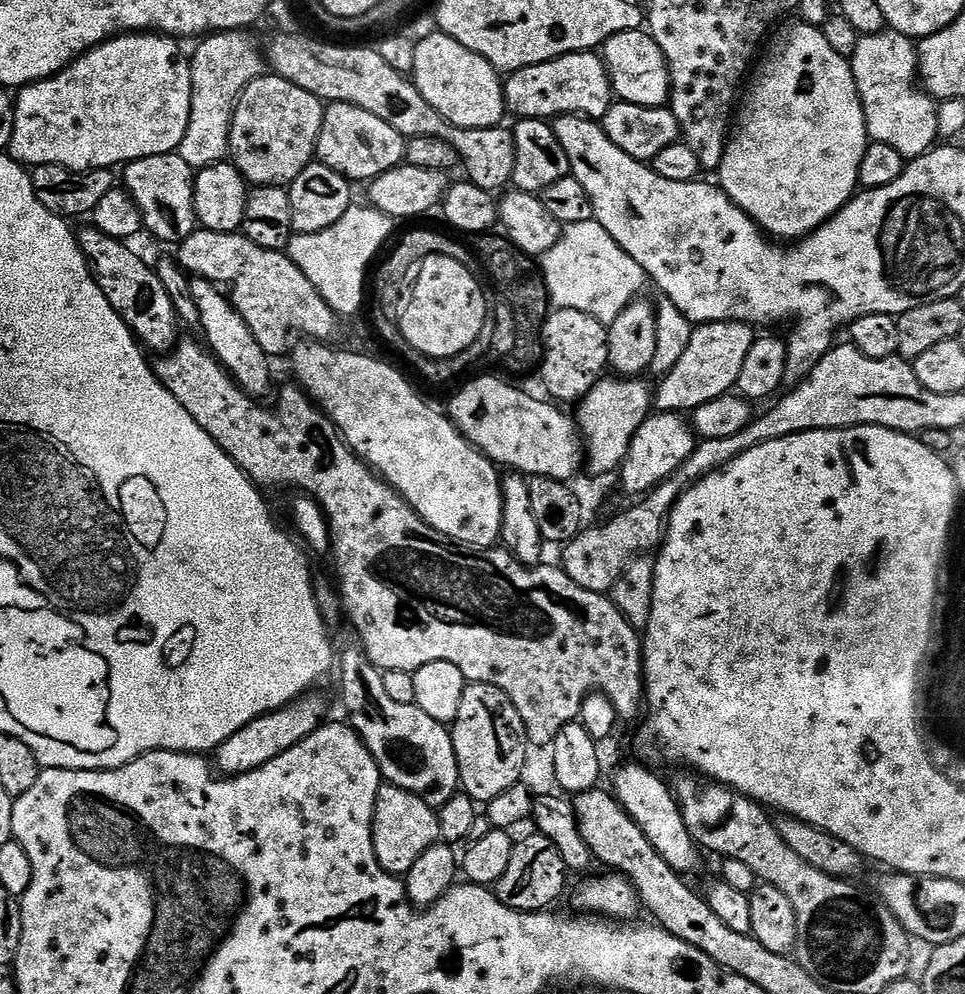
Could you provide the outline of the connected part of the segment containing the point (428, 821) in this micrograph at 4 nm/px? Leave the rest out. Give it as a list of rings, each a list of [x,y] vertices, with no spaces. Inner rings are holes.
[[[387,782],[381,783],[378,794],[376,795],[376,813],[372,815],[372,841],[378,862],[385,870],[391,872],[394,876],[403,877],[440,840],[440,831],[438,830],[437,809],[430,807],[422,798],[418,798],[412,792],[402,790],[398,786]]]

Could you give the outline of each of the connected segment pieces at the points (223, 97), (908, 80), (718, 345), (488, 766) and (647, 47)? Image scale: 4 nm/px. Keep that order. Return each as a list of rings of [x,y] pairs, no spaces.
[[[244,30],[217,32],[199,41],[196,53],[190,56],[190,122],[182,138],[178,154],[194,170],[221,163],[229,155],[230,126],[240,96],[259,76],[265,75],[266,56]]]
[[[891,30],[861,36],[854,54],[850,57],[850,63],[866,118],[869,141],[891,146],[893,150],[898,150],[898,154],[902,154],[906,158],[915,158],[923,152],[929,151],[938,140],[939,107],[937,101],[933,100],[921,85],[918,75],[920,57],[912,37],[903,36]]]
[[[737,320],[695,325],[682,358],[662,376],[660,389],[655,389],[655,411],[690,414],[698,406],[714,402],[714,398],[729,395],[735,389],[738,374],[742,374],[746,354],[750,354],[750,346],[754,346],[757,338],[758,332],[753,325]]]
[[[469,683],[462,694],[462,706],[458,706],[458,718],[452,721],[450,731],[454,742],[454,754],[458,758],[463,795],[477,802],[489,802],[521,783],[520,775],[524,772],[524,763],[528,760],[528,752],[530,753],[528,735],[518,710],[514,710],[510,698],[506,698],[502,690],[489,684]]]
[[[647,31],[614,34],[602,45],[602,59],[617,101],[634,106],[662,108],[670,100],[668,63],[654,38]]]

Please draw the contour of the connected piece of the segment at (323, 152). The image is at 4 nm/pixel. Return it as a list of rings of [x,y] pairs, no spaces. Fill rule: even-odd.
[[[329,103],[324,109],[322,130],[318,134],[315,159],[330,166],[338,174],[345,176],[349,182],[364,180],[370,182],[391,168],[399,168],[405,163],[404,145],[406,137],[398,134],[394,126],[382,122],[370,110],[362,110],[353,104]]]

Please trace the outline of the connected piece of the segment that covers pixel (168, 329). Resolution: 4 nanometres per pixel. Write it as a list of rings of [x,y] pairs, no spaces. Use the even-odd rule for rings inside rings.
[[[85,226],[84,229],[79,229],[78,239],[94,282],[98,282],[102,294],[106,294],[110,306],[114,306],[122,322],[126,322],[126,326],[132,331],[132,335],[149,353],[171,352],[178,343],[178,309],[170,302],[170,294],[166,294],[166,289],[162,287],[162,282],[156,276],[155,267],[151,263],[147,264],[138,253],[131,252],[125,241],[110,238],[97,228]]]

